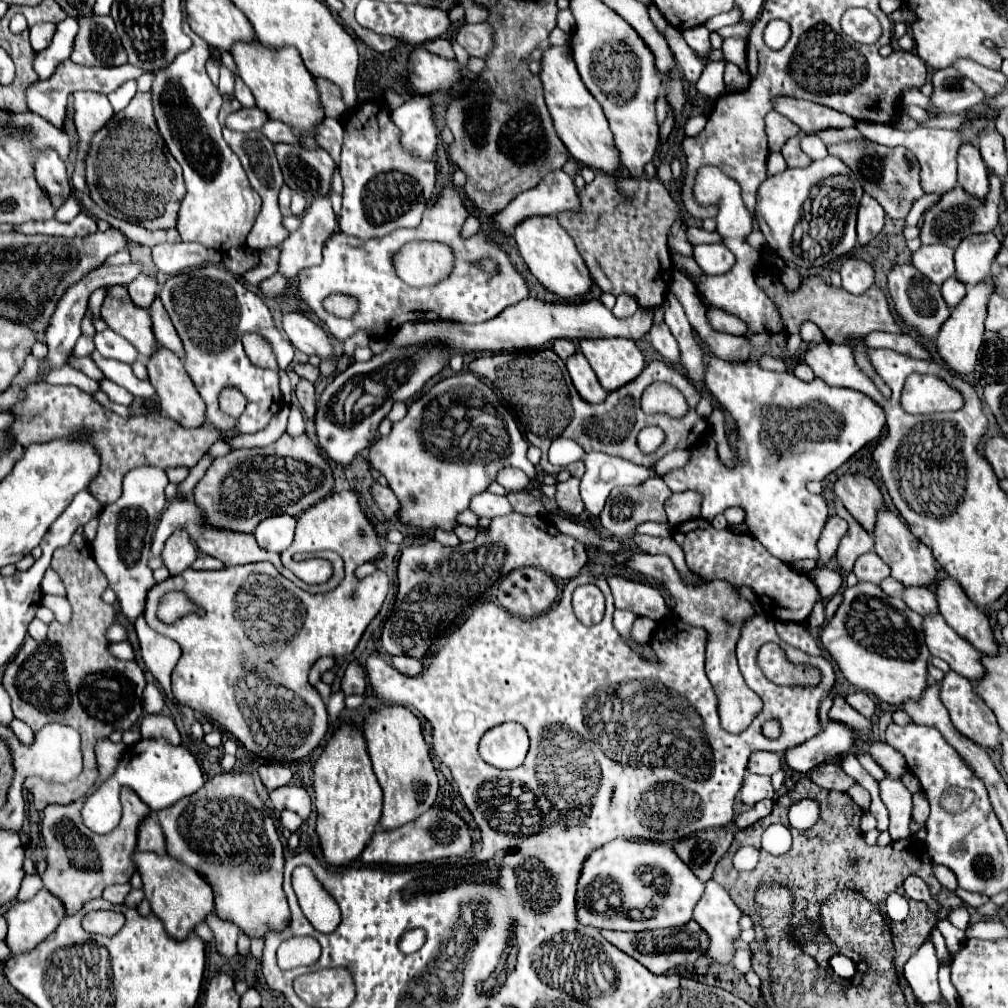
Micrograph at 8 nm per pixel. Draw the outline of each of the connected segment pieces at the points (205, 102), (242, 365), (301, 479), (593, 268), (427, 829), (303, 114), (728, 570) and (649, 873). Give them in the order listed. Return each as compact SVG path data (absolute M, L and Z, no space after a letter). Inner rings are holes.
M183 21L183 31L193 39L193 47L179 53L171 65L161 69L161 73L155 73L153 85L151 85L151 101L153 101L153 113L157 129L169 149L169 153L177 159L177 163L183 167L187 195L181 203L179 215L177 215L177 231L183 241L197 241L209 249L215 251L229 251L231 247L245 245L245 237L253 227L253 219L259 215L259 195L251 193L249 179L245 175L245 169L241 167L239 157L233 153L233 149L225 143L221 133L221 123L217 119L217 113L221 109L223 97L219 87L213 85L205 71L205 61L209 57L209 45L201 41L189 27L187 21Z
M217 265L197 267L189 273L169 277L159 297L185 345L185 369L193 379L201 399L207 403L207 419L221 431L229 431L235 427L239 429L239 433L261 431L283 403L279 373L273 369L255 367L243 351L241 335L247 331L255 331L267 337L273 345L278 366L283 370L293 361L295 351L289 339L277 331L271 311L263 303L263 299L257 293L249 291L243 283L239 283L239 279L231 271L225 271L225 267ZM225 385L239 387L249 401L239 419L233 419L219 409L217 395Z
M285 433L279 441L267 447L235 449L225 457L217 457L197 485L197 491L199 491L197 505L203 509L209 525L225 527L229 531L253 533L261 519L267 519L269 515L281 515L281 513L299 515L301 511L315 505L319 499L327 497L333 491L333 487L335 487L333 469L329 465L329 459L319 451L319 447L307 435L289 437Z
M597 173L595 179L593 179L593 183L589 183L583 191L578 192L580 199L579 213L577 213L577 215L573 215L573 213L559 213L559 215L557 215L557 221L559 221L559 225L563 225L563 227L567 229L567 233L575 239L575 245L577 245L579 253L583 255L583 259L585 259L585 263L587 263L587 267L589 267L589 271L591 271L595 283L601 287L601 291L605 291L605 293L613 293L613 295L629 293L629 295L633 295L633 297L637 299L639 307L653 309L653 307L659 307L659 305L663 303L663 299L665 299L665 291L667 291L667 287L669 287L669 277L671 277L671 275L669 275L669 273L671 273L671 255L669 255L669 249L667 249L667 233L669 233L669 227L671 227L671 223L673 223L673 219L675 219L675 215L677 215L677 207L675 207L675 203L673 203L673 197L671 197L669 189L667 189L665 185L661 185L659 179L645 179L645 177L638 178L641 179L630 176L618 176L616 178L609 177L609 175L605 175L605 173Z
M431 807L425 815L417 817L413 823L399 827L397 831L379 831L373 835L371 843L361 853L363 865L393 865L393 867L407 867L417 863L429 863L445 857L461 857L471 849L471 833L467 823L447 809Z
M239 43L231 51L237 71L245 85L251 89L257 107L267 113L269 119L281 121L293 129L293 133L299 137L299 145L303 149L315 151L319 149L315 141L315 131L319 123L325 119L325 109L321 105L317 85L313 75L309 75L307 67L303 65L303 59L295 47L285 47L279 51L271 51L263 47L261 43L257 45L245 45Z
M693 519L693 521L681 523L679 527L675 527L673 539L685 551L687 565L695 575L699 575L701 579L709 579L709 581L723 579L723 581L729 581L733 585L751 587L757 593L763 609L769 611L769 615L775 619L781 617L781 621L801 623L811 615L813 605L817 601L823 601L817 585L809 579L809 575L797 573L791 565L773 557L749 533L737 533L729 527L715 529L705 519Z
M615 839L593 849L593 853L589 853L581 867L581 875L577 881L577 921L581 925L613 931L647 931L663 927L681 927L691 921L693 907L702 895L703 883L693 875L693 871L689 871L689 867L685 867L685 863L677 857L669 843ZM603 847L607 847L605 851L609 851L607 855L609 859L605 859Z

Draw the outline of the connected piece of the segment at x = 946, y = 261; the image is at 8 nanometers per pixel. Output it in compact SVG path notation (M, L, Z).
M923 245L913 253L913 265L935 285L943 285L955 274L954 250L945 245Z

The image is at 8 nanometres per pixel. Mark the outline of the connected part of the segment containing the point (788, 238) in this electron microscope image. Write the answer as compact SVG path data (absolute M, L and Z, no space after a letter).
M829 155L821 161L813 161L809 167L803 167L803 169L787 167L785 171L781 171L777 175L769 175L757 191L755 217L757 217L761 233L769 241L771 249L783 261L789 261L795 267L803 267L803 269L821 267L855 249L855 245L857 245L855 215L857 215L861 197L863 197L863 191L857 183L857 177L851 173L851 169L841 159Z

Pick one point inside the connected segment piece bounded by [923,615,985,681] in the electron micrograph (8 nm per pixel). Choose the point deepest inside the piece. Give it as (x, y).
(943, 642)

